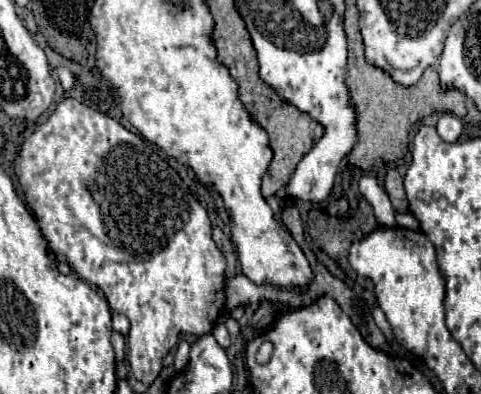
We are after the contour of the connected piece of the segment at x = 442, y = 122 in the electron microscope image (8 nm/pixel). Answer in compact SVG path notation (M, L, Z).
M441 114L439 122L437 122L437 134L445 140L445 142L455 142L463 132L463 124L457 116L453 114Z

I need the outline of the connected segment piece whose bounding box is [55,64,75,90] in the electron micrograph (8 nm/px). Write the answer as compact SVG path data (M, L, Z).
M59 64L59 66L55 68L55 72L57 72L57 78L59 78L59 82L63 84L63 88L65 88L65 90L71 90L71 86L73 86L73 82L75 82L73 74L71 74L63 64Z

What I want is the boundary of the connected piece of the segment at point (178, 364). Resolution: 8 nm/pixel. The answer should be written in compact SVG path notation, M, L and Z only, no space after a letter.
M185 340L179 342L179 348L177 348L177 354L175 354L175 372L183 372L187 370L187 364L189 364L189 344Z

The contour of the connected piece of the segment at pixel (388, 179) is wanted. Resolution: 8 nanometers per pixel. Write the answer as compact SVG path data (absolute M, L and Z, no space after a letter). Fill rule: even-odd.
M389 170L385 176L385 190L391 198L391 204L395 210L407 210L407 198L405 198L405 190L403 190L403 178L397 170Z

